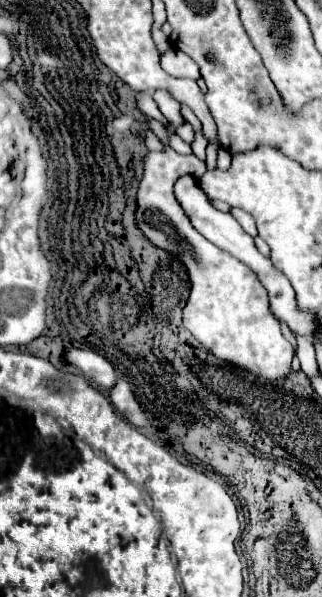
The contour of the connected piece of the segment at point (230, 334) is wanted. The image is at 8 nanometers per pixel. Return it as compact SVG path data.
M165 147L163 153L151 151L145 157L145 171L139 181L137 223L153 245L169 251L187 267L191 295L183 309L185 329L191 331L191 335L215 357L243 367L259 381L283 379L291 371L293 347L283 335L281 321L277 321L269 311L267 291L245 263L215 247L211 241L199 235L199 231L195 231L173 195L175 179L187 173L201 177L205 171L205 163L195 155L179 155L171 147Z

